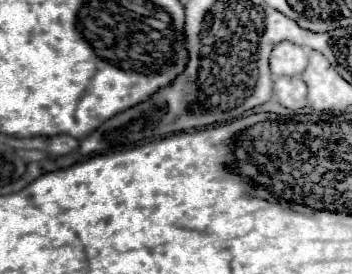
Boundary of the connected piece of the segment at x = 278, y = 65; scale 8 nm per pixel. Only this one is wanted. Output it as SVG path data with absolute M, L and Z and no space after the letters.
M291 41L277 43L269 57L273 77L301 75L301 71L305 71L305 63L307 63L307 49Z

